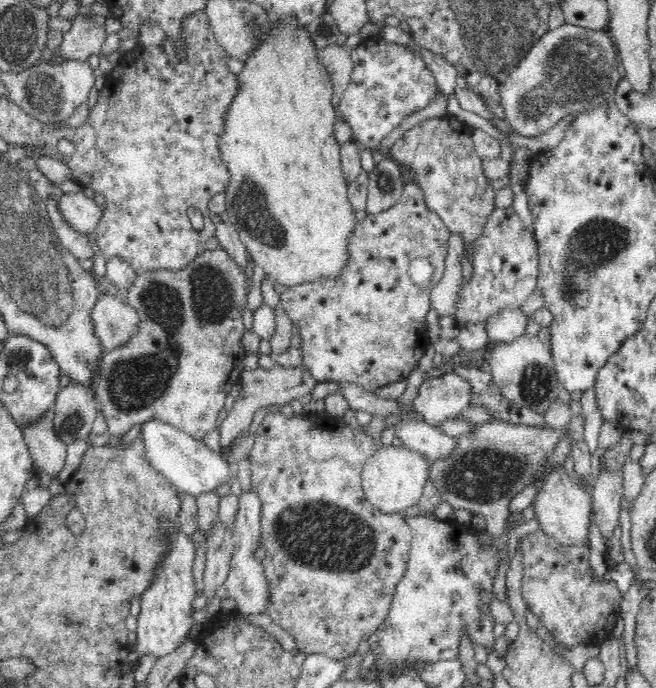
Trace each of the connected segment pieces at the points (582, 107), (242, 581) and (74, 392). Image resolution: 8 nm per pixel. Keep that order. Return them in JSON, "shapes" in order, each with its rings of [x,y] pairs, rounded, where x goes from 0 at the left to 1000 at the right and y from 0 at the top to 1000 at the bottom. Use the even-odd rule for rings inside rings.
{"shapes":[[[[861,33],[837,42],[822,61],[791,89],[764,128],[764,150],[771,180],[802,199],[819,199],[840,189],[866,167],[918,154],[925,144],[938,144],[944,122],[945,87],[927,42],[899,44]]],[[[387,712],[369,715],[363,724],[363,744],[354,767],[357,782],[357,799],[352,813],[351,833],[341,846],[345,866],[355,869],[361,879],[361,888],[377,894],[407,891],[410,884],[412,858],[404,837],[402,824],[396,814],[390,814],[387,805],[395,797],[398,767],[398,727]]],[[[107,555],[87,573],[82,597],[82,626],[102,647],[133,637],[149,605],[145,574],[131,561]]]]}

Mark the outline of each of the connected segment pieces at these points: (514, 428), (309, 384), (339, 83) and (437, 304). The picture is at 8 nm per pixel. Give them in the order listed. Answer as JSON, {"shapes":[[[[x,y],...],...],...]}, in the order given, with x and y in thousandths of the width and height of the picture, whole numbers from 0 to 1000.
{"shapes":[[[[752,609],[750,612],[729,615],[723,625],[716,625],[707,634],[695,635],[695,651],[683,666],[674,669],[655,670],[652,686],[652,699],[666,709],[671,727],[684,730],[691,738],[706,738],[720,747],[729,747],[733,754],[733,766],[744,778],[756,786],[756,794],[762,799],[762,820],[756,827],[756,837],[752,846],[752,859],[765,875],[774,874],[771,837],[774,823],[779,817],[774,801],[773,779],[773,753],[774,733],[780,730],[780,724],[802,709],[802,703],[809,703],[814,692],[825,683],[829,669],[837,664],[845,651],[851,648],[854,637],[857,637],[858,624],[845,624],[838,621],[816,621],[799,616],[780,616],[771,612]]],[[[419,529],[413,536],[401,536],[395,532],[387,538],[370,538],[366,555],[369,558],[366,573],[358,578],[355,592],[346,599],[345,608],[334,619],[335,648],[343,658],[360,641],[360,634],[377,628],[390,596],[416,587],[431,589],[444,581],[474,573],[479,561],[486,557],[460,531],[431,533],[424,529]]],[[[512,64],[485,73],[483,81],[491,87],[502,106],[508,124],[506,150],[514,157],[523,135],[534,124],[538,108],[540,90],[534,74],[527,68]]],[[[686,337],[683,346],[683,369],[674,404],[655,422],[655,439],[669,459],[692,461],[698,422],[704,416],[704,384],[701,369],[707,368],[704,343]]]]}

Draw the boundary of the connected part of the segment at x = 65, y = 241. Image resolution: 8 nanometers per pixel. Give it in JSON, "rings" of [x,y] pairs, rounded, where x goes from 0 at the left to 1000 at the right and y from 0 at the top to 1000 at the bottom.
{"rings":[[[76,288],[69,294],[73,314],[78,320],[78,331],[87,340],[90,355],[93,355],[110,372],[122,378],[140,375],[143,365],[134,355],[133,342],[123,340],[113,334],[101,318],[95,315],[91,304],[88,304],[88,289]]]}

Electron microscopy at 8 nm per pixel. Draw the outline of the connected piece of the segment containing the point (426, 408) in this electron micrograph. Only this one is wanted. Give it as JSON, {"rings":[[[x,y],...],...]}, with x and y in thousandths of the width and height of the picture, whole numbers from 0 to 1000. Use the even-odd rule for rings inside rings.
{"rings":[[[686,541],[659,551],[649,549],[637,565],[628,592],[640,610],[665,621],[678,610],[698,606],[716,590],[716,581],[720,568],[713,554]]]}

